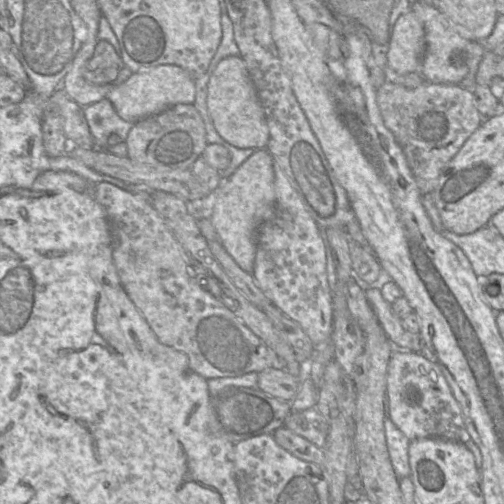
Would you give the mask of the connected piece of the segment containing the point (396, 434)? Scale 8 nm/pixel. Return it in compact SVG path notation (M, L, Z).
M387 394L384 398L384 414L385 436L392 466L399 479L410 477L409 446L411 440L393 423Z

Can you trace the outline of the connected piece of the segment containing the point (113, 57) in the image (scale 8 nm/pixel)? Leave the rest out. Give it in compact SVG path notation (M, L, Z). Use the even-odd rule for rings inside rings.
M99 40L84 67L84 78L92 84L113 83L125 66L121 55L106 40Z

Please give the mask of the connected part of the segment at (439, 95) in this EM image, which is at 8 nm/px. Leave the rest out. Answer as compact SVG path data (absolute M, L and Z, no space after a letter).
M388 80L377 90L377 104L385 126L392 132L404 152L422 195L434 191L443 168L483 121L474 105L472 92L458 84L436 84L424 80L420 86L410 89L395 80Z

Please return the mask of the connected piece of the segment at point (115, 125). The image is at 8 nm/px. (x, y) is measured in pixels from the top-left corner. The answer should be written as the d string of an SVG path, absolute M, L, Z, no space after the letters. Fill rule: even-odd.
M106 98L83 107L83 112L97 148L117 156L127 156L126 140L134 123L122 119ZM111 134L117 134L121 141L109 145Z

